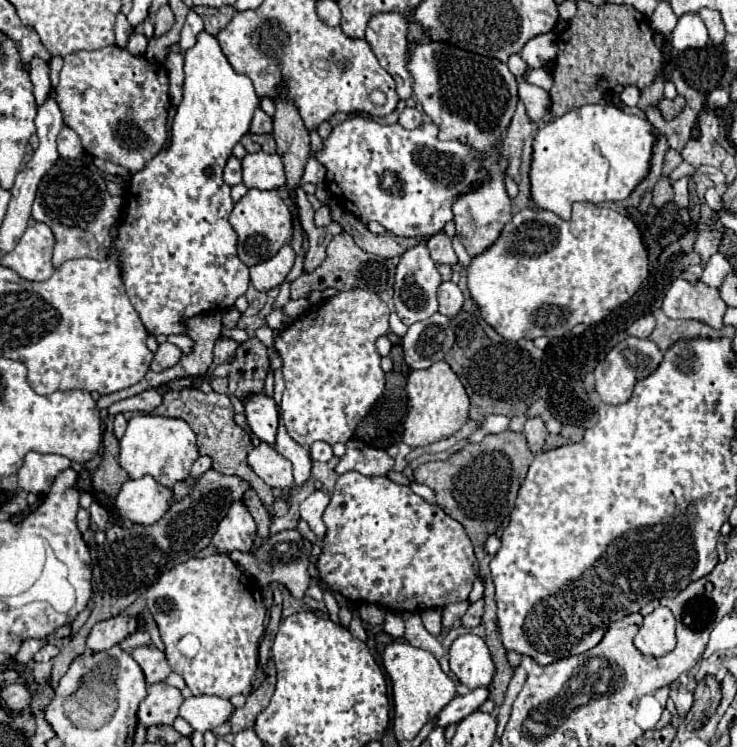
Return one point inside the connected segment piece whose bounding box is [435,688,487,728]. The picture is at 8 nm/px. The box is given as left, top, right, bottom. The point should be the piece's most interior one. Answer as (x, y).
(458, 708)

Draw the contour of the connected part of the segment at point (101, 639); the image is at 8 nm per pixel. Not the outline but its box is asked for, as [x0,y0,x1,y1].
[87,612,129,652]

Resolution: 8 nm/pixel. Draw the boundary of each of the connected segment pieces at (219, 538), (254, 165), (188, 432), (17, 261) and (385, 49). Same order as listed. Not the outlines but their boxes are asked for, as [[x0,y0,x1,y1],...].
[[211,500,257,556],[241,154,285,190],[119,416,199,502],[3,222,55,282],[365,12,411,100]]

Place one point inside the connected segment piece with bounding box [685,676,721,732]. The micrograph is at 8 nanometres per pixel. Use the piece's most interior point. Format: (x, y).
(708, 692)

